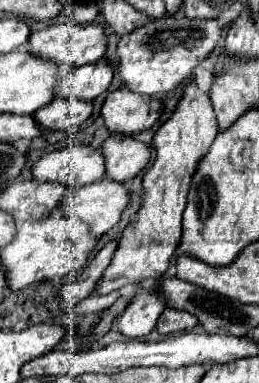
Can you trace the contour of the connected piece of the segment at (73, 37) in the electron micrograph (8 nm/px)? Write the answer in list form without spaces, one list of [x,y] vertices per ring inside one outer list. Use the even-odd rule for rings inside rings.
[[[72,21],[60,23],[44,31],[36,31],[28,39],[30,53],[38,53],[40,57],[48,57],[58,65],[70,65],[70,67],[82,67],[86,63],[98,61],[106,53],[106,47],[108,47],[108,35],[106,35],[106,27],[100,23],[84,23],[84,25]]]

